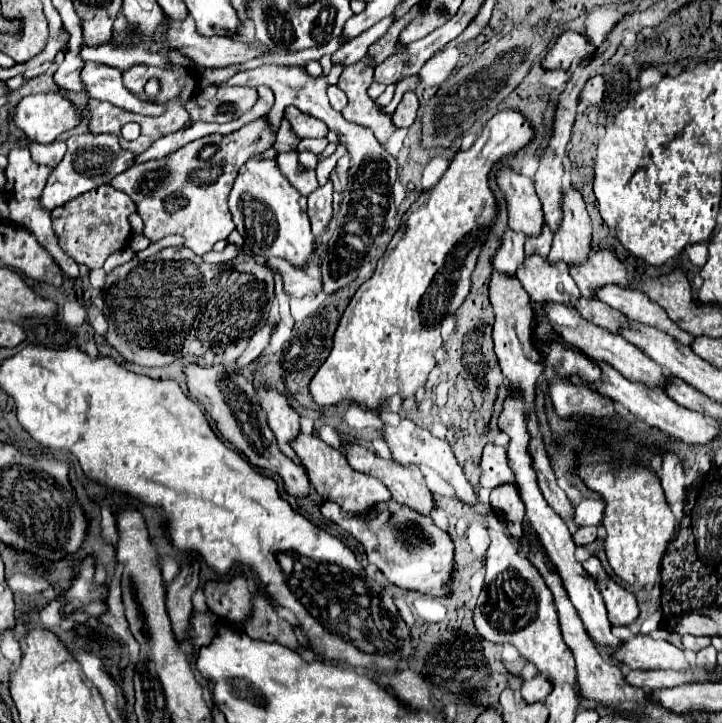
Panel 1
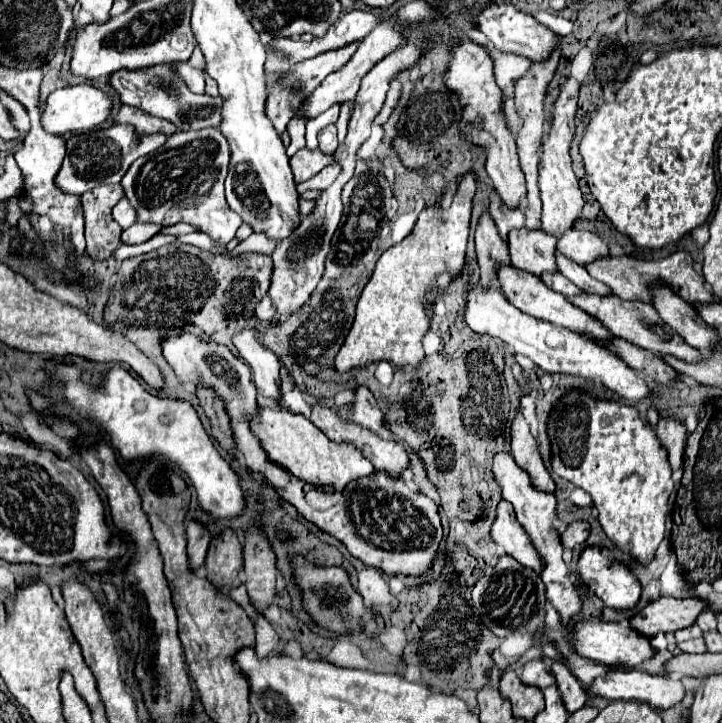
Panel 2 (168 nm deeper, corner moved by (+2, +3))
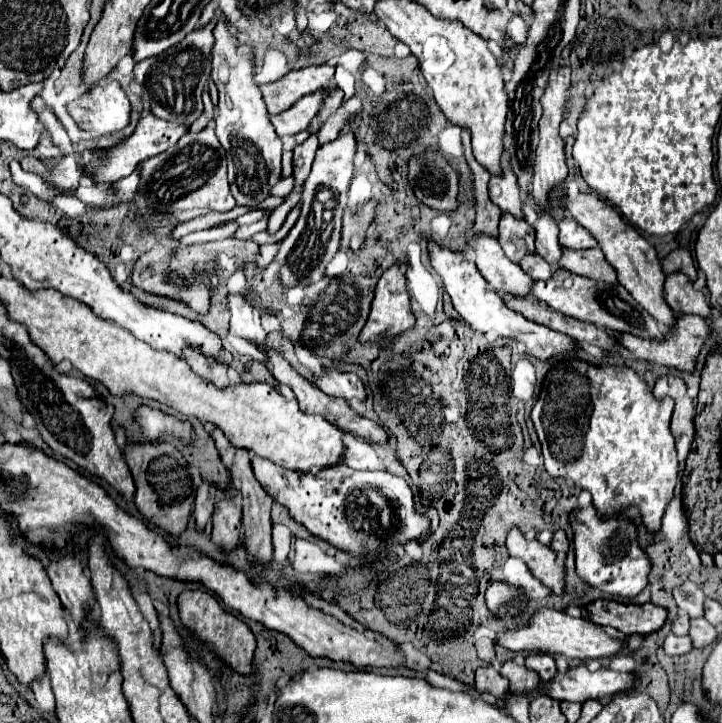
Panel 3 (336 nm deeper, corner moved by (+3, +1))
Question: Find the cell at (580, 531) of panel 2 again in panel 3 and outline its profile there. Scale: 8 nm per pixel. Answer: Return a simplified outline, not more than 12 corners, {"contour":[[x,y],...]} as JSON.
{"contour":[[557,529],[553,533],[551,549],[567,551],[569,541],[565,531]]}

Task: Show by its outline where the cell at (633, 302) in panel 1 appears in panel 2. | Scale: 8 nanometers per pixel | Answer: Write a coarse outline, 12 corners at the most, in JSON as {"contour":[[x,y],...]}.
{"contour":[[556,253],[558,271],[586,293],[606,293],[608,285],[596,281],[584,267]]}

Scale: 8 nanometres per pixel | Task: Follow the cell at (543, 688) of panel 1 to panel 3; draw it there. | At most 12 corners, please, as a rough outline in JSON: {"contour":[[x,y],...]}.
{"contour":[[529,653],[525,665],[537,671],[541,681],[557,673],[549,653]]}

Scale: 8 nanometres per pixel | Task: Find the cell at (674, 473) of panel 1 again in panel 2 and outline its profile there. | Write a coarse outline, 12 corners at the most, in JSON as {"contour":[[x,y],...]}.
{"contour":[[674,417],[656,427],[670,469],[682,469],[686,429]]}

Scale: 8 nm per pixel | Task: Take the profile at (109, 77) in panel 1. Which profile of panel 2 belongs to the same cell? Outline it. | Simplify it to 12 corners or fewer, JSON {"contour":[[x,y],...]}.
{"contour":[[170,65],[120,69],[120,101],[178,129],[222,123],[218,101],[194,95]]}

